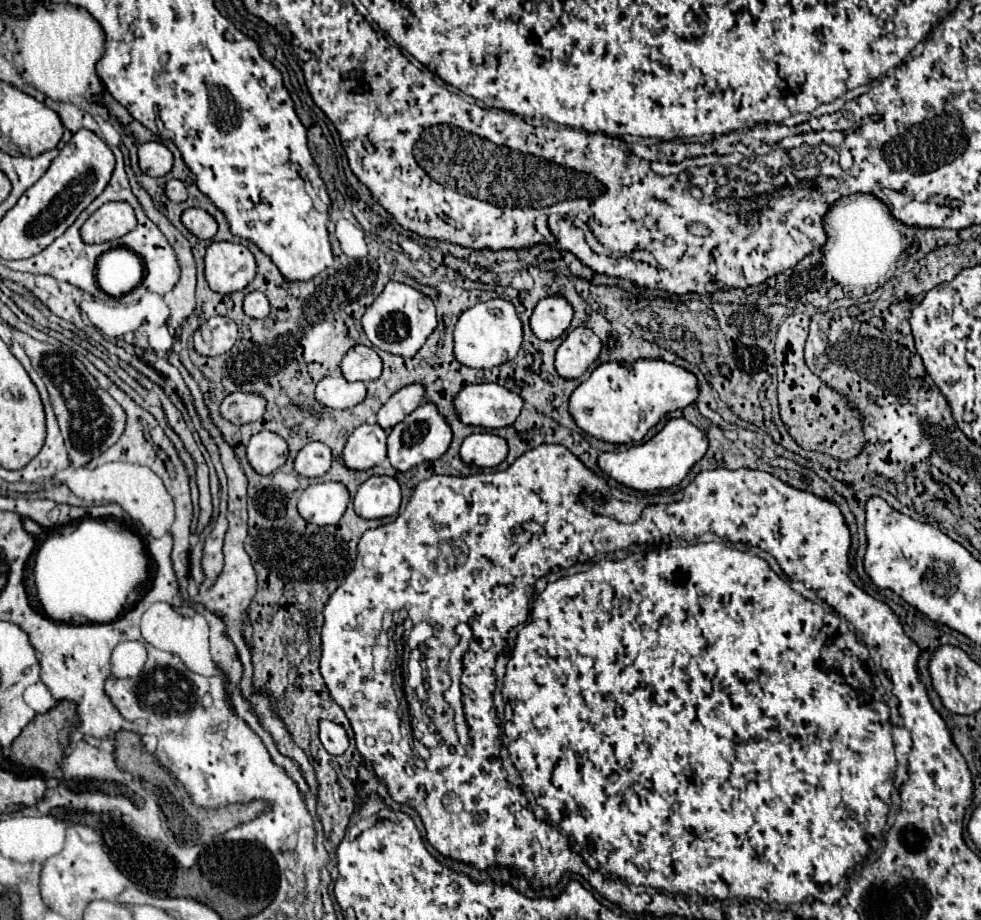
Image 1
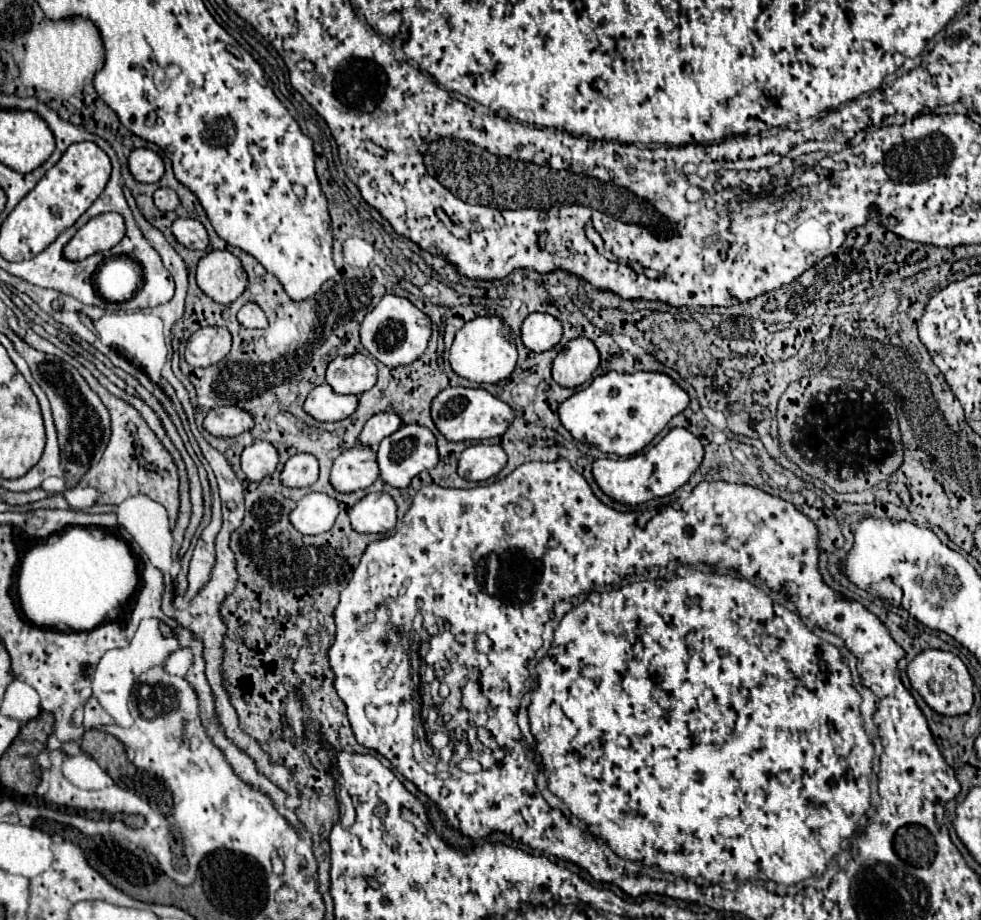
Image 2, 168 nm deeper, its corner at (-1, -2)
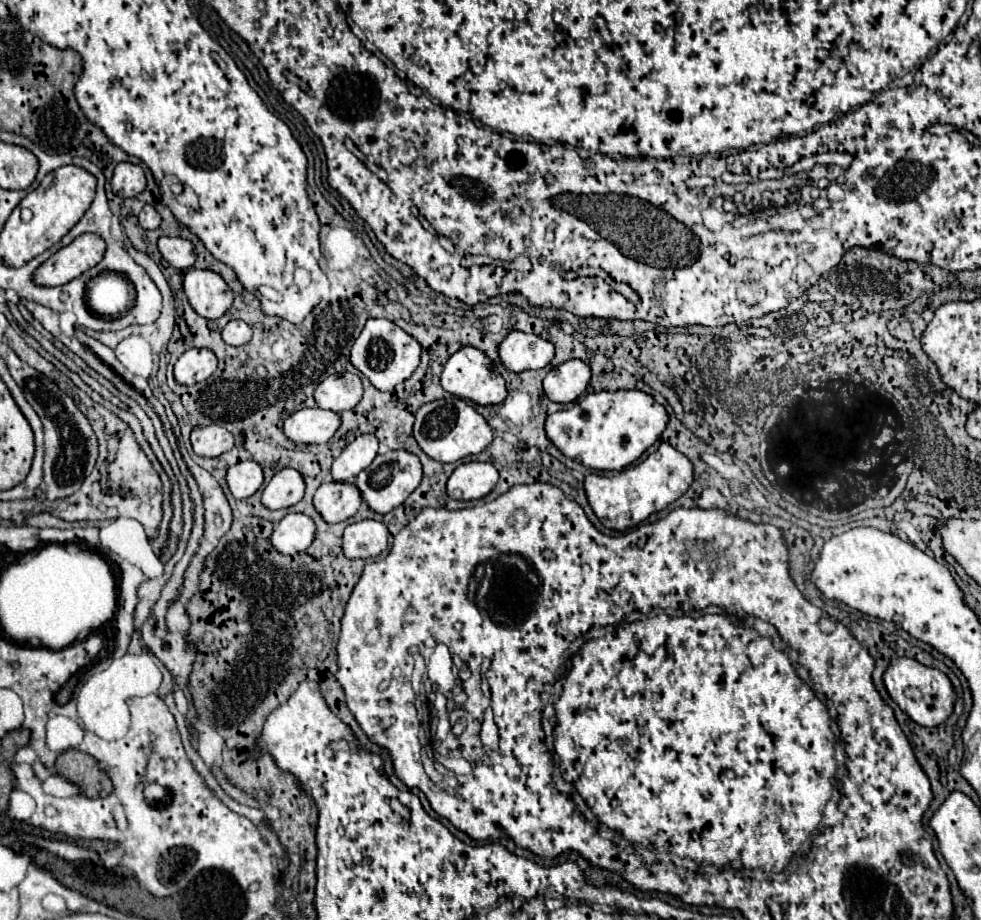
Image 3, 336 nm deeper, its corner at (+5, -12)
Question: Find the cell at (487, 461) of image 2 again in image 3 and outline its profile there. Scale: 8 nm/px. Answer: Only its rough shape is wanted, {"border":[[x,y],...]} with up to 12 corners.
{"border":[[464,462],[448,478],[448,496],[484,498],[498,480],[492,462]]}

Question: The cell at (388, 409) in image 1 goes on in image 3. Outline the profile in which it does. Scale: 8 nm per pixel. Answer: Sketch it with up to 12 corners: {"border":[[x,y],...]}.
{"border":[[362,434],[332,464],[334,480],[350,480],[378,454],[378,438]]}

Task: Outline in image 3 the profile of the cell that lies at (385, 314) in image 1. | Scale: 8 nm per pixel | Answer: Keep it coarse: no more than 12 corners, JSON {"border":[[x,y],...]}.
{"border":[[370,318],[350,362],[378,390],[420,364],[420,342],[386,318]]}

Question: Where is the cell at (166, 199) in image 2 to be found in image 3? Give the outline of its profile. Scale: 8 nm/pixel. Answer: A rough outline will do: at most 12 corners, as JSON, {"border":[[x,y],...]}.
{"border":[[150,204],[138,214],[142,228],[156,230],[162,224],[158,210]]}

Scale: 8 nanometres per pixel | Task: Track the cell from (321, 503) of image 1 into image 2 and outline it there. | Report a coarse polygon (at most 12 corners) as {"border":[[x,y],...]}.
{"border":[[312,492],[296,504],[290,522],[300,534],[332,528],[338,500]]}

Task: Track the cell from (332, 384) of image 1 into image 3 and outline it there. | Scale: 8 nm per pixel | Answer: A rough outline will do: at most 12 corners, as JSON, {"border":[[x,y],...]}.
{"border":[[302,408],[284,422],[296,444],[328,442],[340,414]]}

